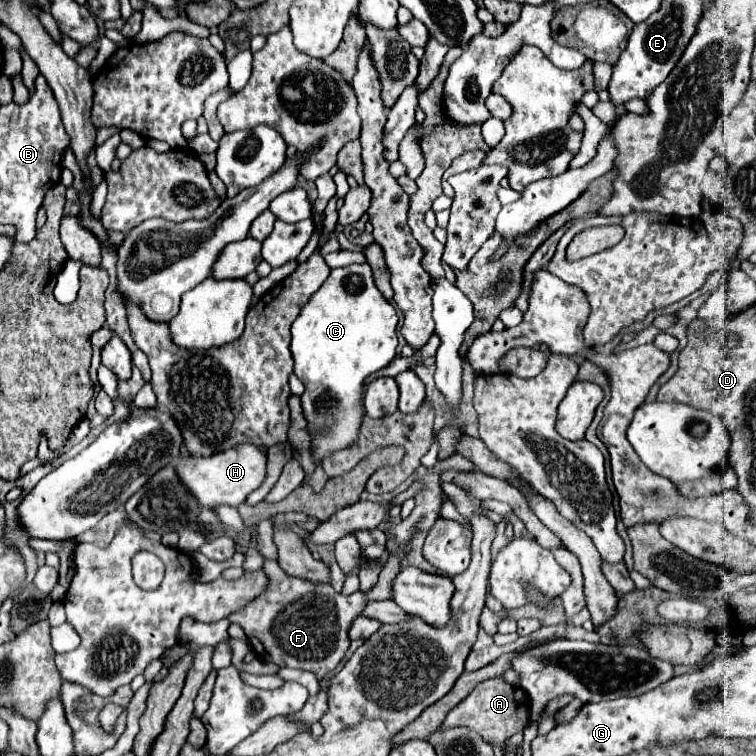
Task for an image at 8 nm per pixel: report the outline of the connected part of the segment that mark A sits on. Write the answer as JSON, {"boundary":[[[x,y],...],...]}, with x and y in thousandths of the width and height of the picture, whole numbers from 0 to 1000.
{"boundary":[[[651,897],[635,902],[627,910],[627,915],[622,915],[603,937],[598,937],[579,966],[603,963],[603,960],[622,963],[632,968],[640,976],[640,981],[646,981],[648,987],[664,989],[675,974],[693,966],[693,960],[698,958],[698,947],[701,947],[701,929],[696,926],[696,918],[688,910],[680,910],[677,905],[667,902],[664,897]]]}

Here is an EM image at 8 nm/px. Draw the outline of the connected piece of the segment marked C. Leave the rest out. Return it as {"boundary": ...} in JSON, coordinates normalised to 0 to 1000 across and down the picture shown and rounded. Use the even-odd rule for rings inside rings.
{"boundary":[[[463,349],[455,354],[442,354],[431,373],[413,389],[407,402],[399,407],[397,418],[389,423],[384,466],[389,474],[389,495],[405,511],[399,521],[399,540],[402,553],[407,558],[407,574],[413,579],[413,601],[421,611],[442,603],[450,595],[463,593],[474,582],[474,571],[484,550],[481,503],[489,495],[511,487],[521,476],[526,458],[524,429],[524,410],[497,381],[487,349]]]}

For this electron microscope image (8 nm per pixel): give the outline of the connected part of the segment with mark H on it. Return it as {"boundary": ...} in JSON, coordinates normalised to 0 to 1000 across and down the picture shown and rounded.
{"boundary":[[[315,587],[280,603],[241,601],[233,616],[233,627],[238,638],[246,643],[246,648],[262,661],[265,672],[272,675],[286,675],[288,669],[315,672],[325,661],[325,656],[347,640],[352,630],[352,601],[333,587]]]}

